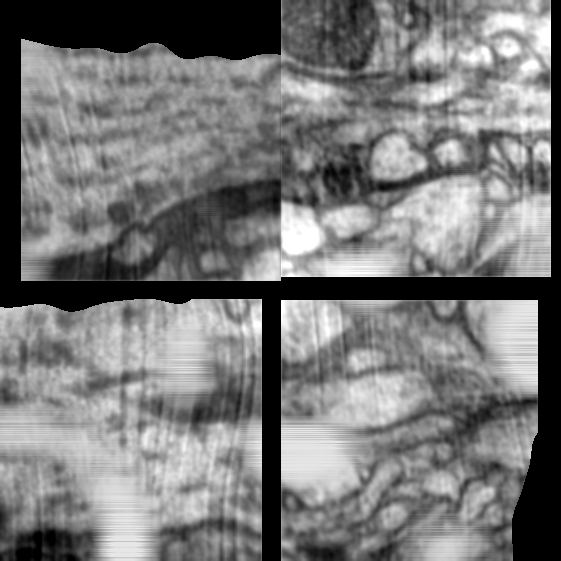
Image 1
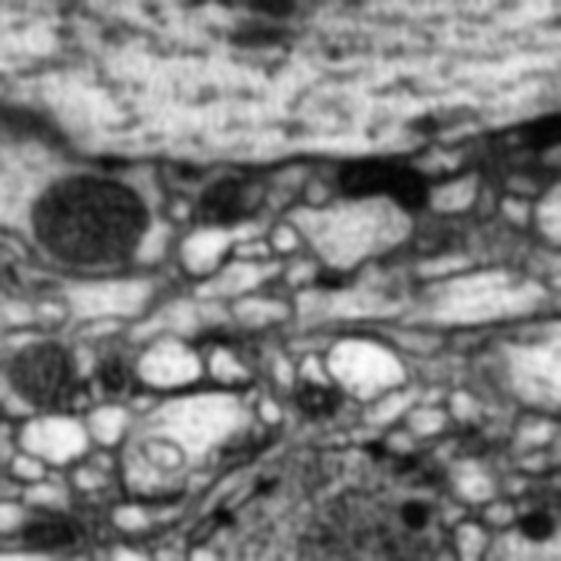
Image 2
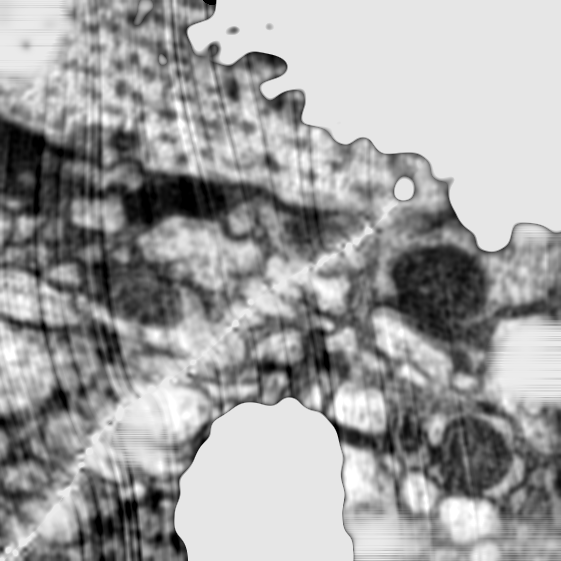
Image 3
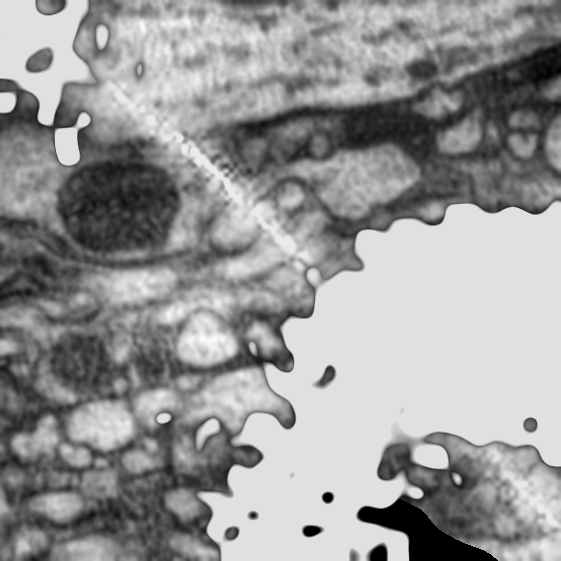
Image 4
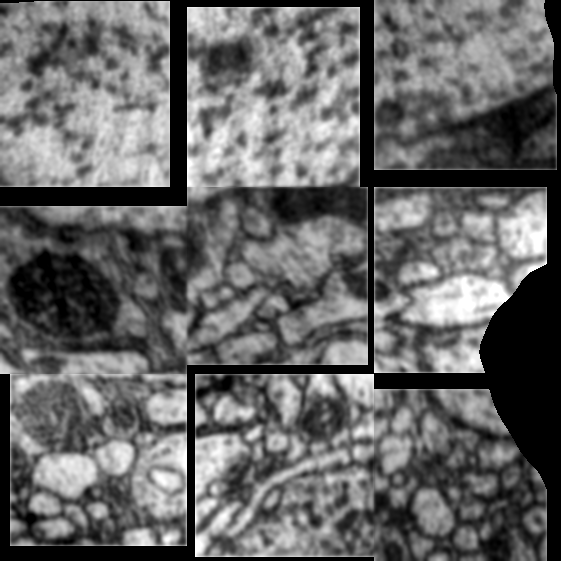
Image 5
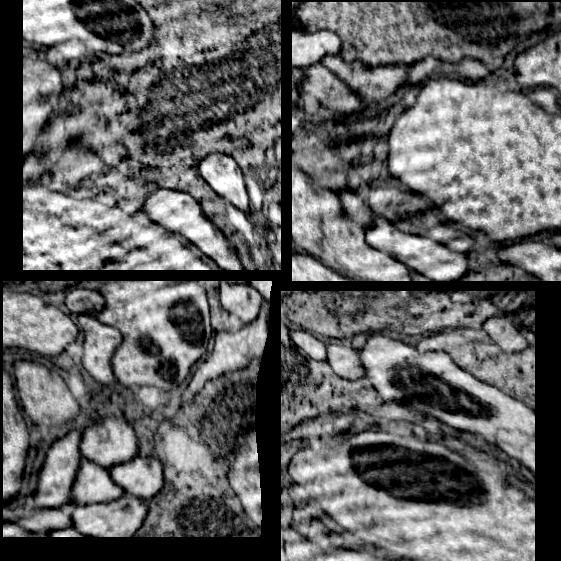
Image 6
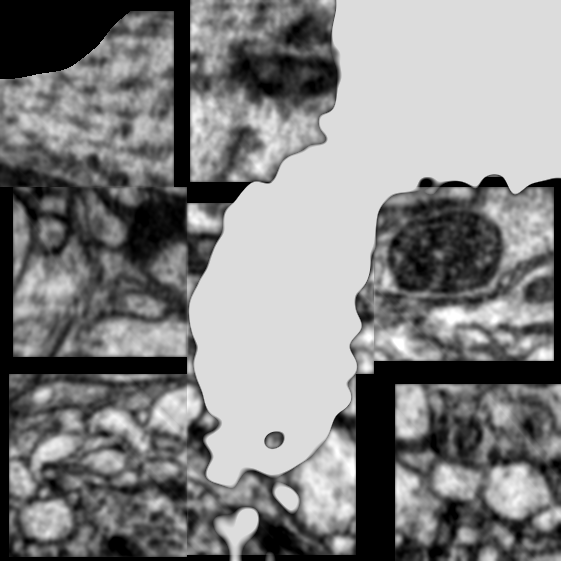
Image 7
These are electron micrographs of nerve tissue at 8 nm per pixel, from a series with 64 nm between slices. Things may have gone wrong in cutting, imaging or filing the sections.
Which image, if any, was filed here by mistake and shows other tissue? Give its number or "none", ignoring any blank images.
6

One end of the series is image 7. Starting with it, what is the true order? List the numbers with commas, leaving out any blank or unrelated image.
7, 1, 4, 2, 5, 3

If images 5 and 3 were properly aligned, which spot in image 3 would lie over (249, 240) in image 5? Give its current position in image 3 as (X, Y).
(254, 236)

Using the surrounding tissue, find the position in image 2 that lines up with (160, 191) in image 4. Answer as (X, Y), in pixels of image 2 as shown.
(132, 210)

